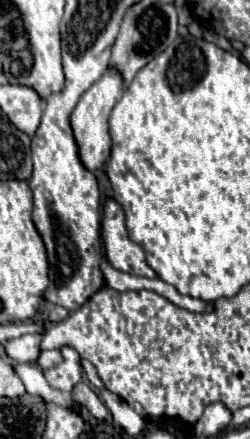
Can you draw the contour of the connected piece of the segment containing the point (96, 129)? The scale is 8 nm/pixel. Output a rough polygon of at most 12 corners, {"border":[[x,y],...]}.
{"border":[[107,70],[77,102],[71,128],[83,166],[111,154],[109,114],[123,80]]}

